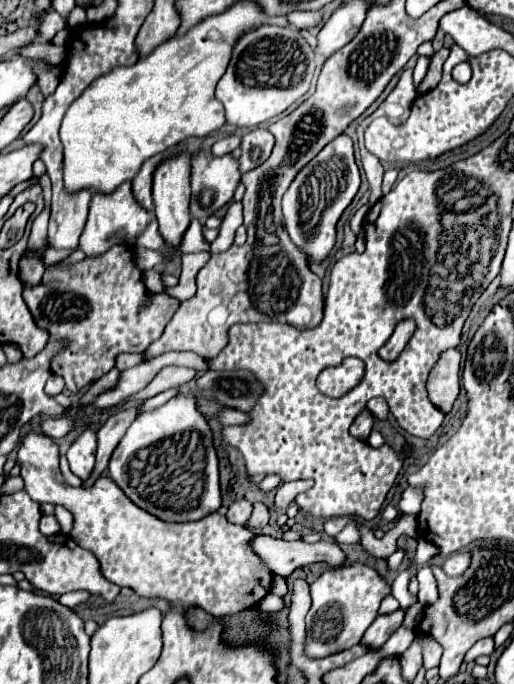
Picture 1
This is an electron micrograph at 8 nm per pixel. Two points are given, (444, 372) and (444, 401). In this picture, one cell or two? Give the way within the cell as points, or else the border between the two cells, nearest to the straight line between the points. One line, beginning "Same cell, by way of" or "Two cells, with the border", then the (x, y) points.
Same cell, by way of (439, 383)

